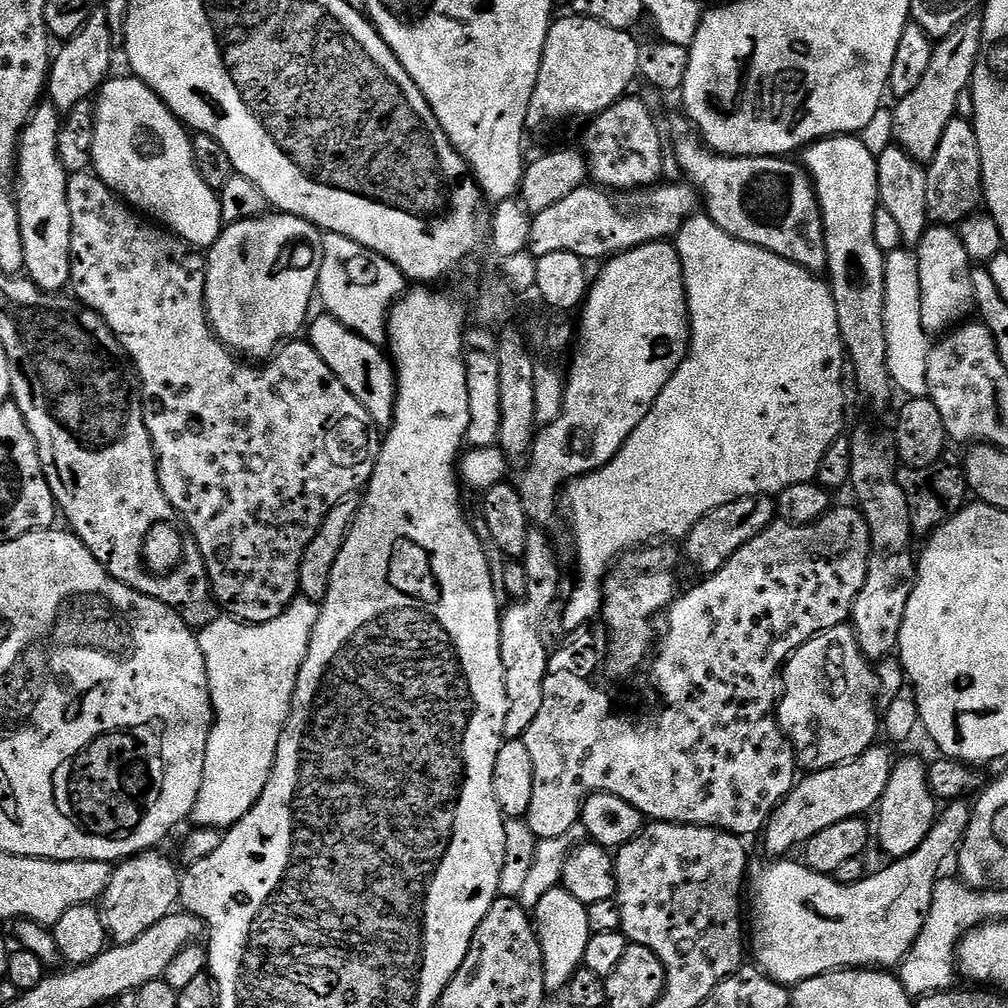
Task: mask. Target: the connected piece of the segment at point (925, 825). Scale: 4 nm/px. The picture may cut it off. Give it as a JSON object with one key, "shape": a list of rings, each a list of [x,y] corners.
{"shape":[[[900,759],[895,761],[884,797],[880,799],[878,805],[879,812],[880,825],[877,828],[875,825],[874,836],[875,839],[876,836],[880,839],[880,848],[888,858],[901,860],[903,856],[914,854],[914,850],[922,846],[938,815],[938,801],[928,785],[925,761]]]}

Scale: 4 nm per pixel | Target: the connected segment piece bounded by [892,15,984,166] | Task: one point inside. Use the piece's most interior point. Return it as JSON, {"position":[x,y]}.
{"position":[920,121]}

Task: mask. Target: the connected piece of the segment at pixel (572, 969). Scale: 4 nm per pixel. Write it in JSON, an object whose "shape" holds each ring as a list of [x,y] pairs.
{"shape":[[[557,886],[545,894],[542,902],[534,910],[536,937],[542,946],[544,959],[544,991],[545,993],[563,993],[570,978],[582,967],[586,954],[586,942],[594,931],[594,925],[588,921],[589,909],[574,894],[570,894],[563,886]]]}

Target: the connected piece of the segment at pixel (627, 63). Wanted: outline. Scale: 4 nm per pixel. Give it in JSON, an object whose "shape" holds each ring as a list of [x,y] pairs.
{"shape":[[[567,14],[553,19],[546,34],[546,46],[542,50],[542,62],[538,70],[538,82],[530,98],[528,128],[540,128],[543,124],[552,124],[555,120],[572,120],[575,116],[591,118],[602,110],[614,106],[629,95],[628,87],[637,82],[639,72],[639,52],[641,41],[632,37],[631,31],[614,26],[606,26],[597,20],[585,16]]]}

